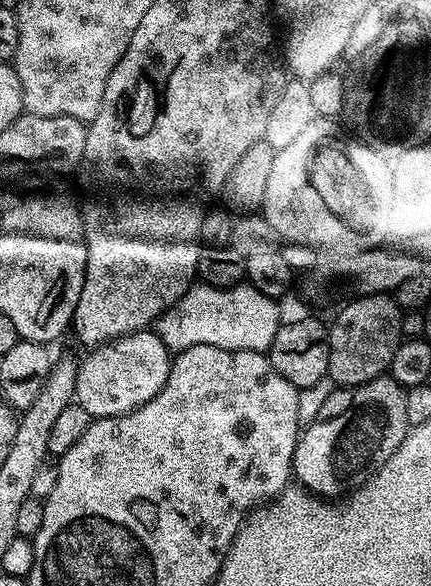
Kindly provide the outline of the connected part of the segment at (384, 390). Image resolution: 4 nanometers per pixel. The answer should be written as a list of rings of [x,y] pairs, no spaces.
[[[392,376],[333,391],[323,399],[314,422],[301,430],[292,466],[297,484],[323,499],[341,498],[376,477],[384,463],[394,460],[396,447],[404,443],[411,428],[404,412],[406,390]]]

